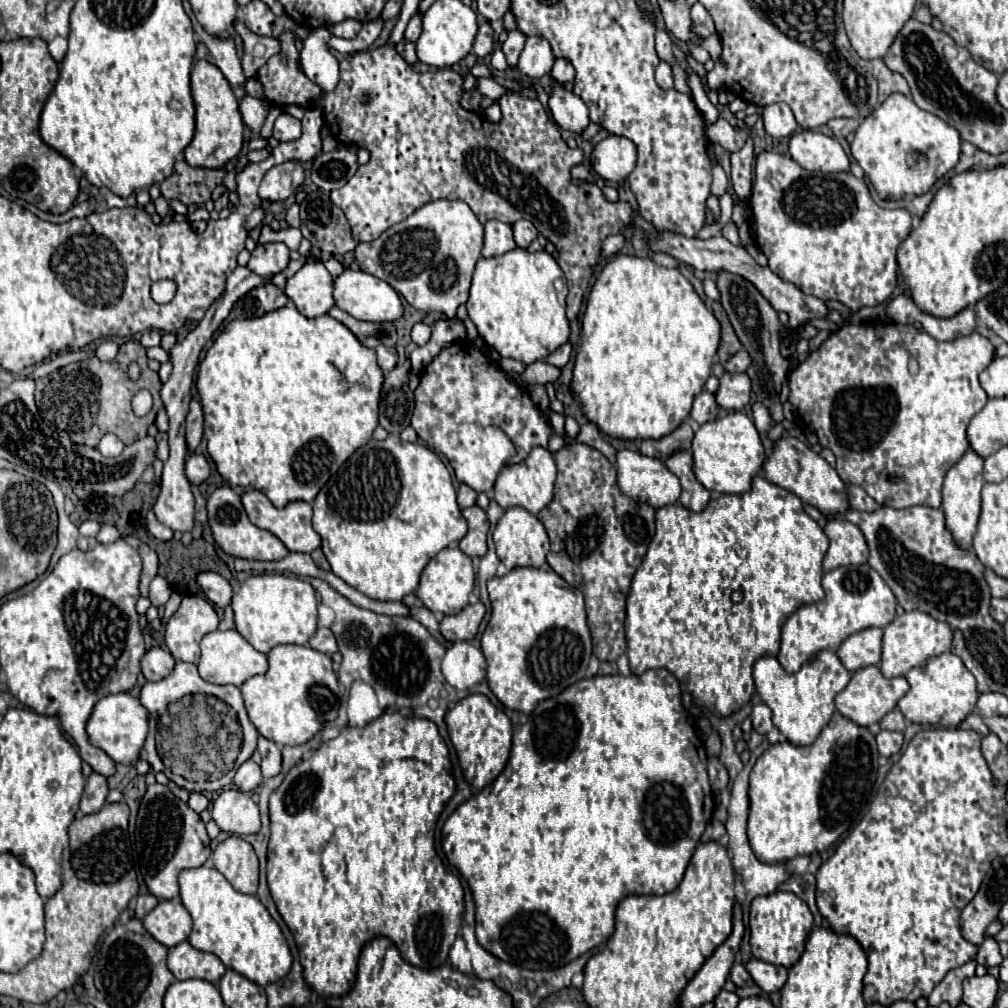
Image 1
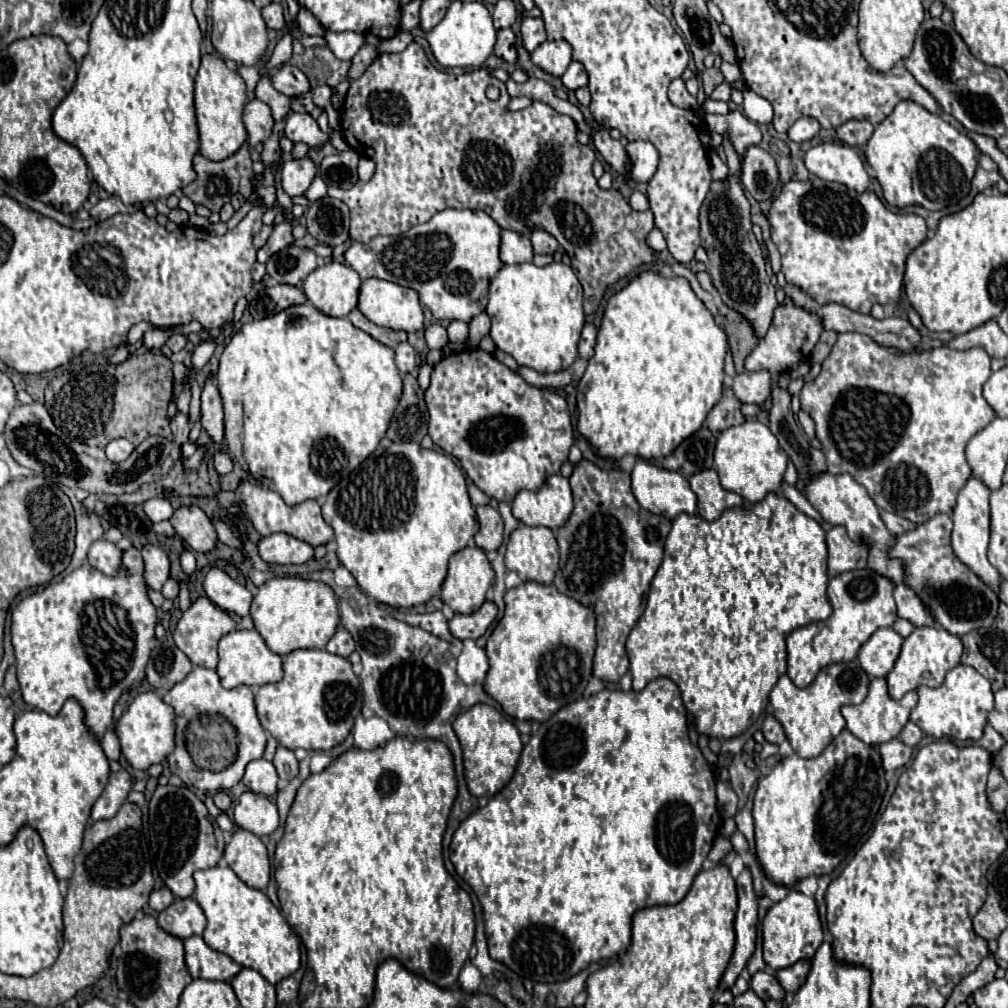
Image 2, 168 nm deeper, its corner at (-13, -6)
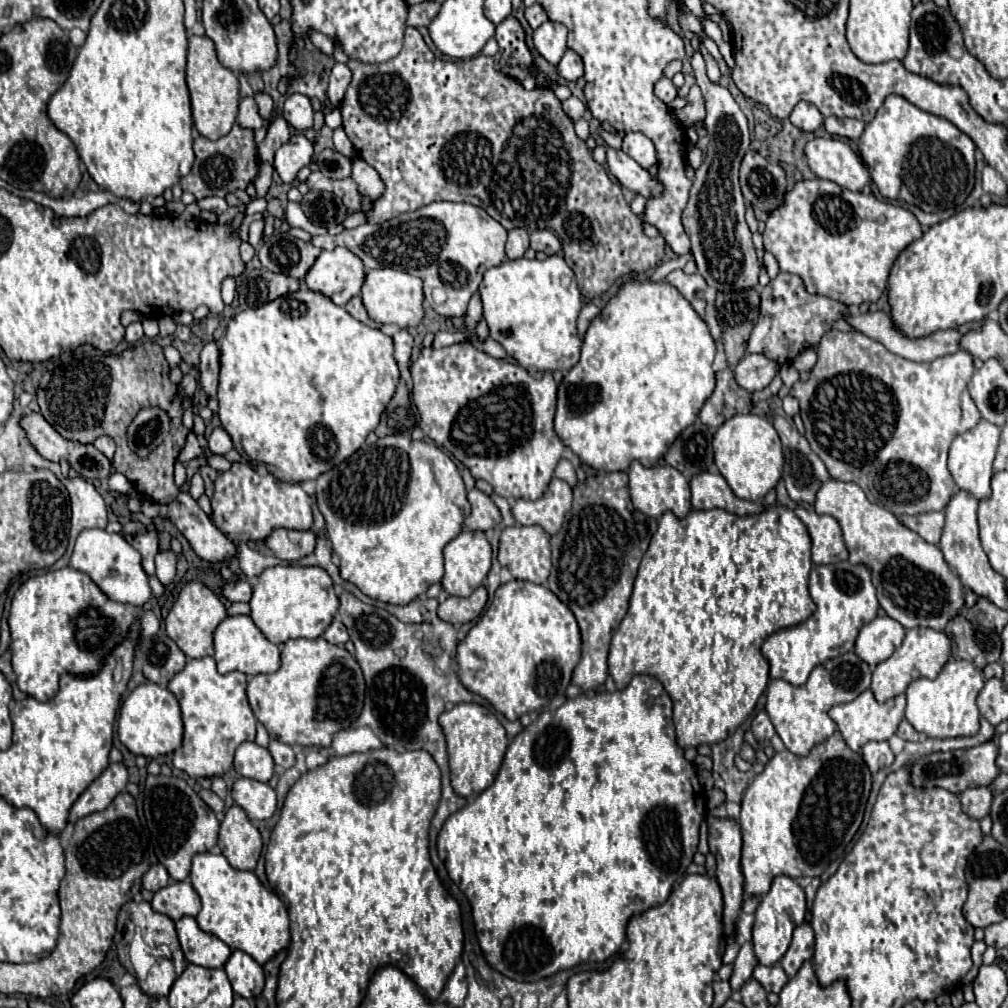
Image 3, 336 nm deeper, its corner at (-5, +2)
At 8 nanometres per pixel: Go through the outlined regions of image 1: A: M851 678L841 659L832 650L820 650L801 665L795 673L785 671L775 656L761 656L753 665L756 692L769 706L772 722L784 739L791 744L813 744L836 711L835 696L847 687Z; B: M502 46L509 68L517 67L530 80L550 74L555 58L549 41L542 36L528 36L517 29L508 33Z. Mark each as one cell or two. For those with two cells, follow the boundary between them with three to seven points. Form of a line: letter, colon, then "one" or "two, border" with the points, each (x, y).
A: one
B: two, border (526, 37), (520, 52), (516, 66)

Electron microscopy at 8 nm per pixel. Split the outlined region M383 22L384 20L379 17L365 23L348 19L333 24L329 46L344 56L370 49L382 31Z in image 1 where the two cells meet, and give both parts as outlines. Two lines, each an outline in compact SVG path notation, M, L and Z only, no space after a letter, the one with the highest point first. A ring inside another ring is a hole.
M379 17L376 18L376 20L362 23L359 34L352 40L336 38L335 35L331 35L329 46L331 49L335 49L339 51L339 53L342 53L344 56L349 55L350 53L370 49L380 35L379 33L382 31L383 22L384 20Z
M348 19L338 24L333 24L331 28L332 35L336 38L343 38L345 40L352 40L357 37L362 28L362 22L358 20Z

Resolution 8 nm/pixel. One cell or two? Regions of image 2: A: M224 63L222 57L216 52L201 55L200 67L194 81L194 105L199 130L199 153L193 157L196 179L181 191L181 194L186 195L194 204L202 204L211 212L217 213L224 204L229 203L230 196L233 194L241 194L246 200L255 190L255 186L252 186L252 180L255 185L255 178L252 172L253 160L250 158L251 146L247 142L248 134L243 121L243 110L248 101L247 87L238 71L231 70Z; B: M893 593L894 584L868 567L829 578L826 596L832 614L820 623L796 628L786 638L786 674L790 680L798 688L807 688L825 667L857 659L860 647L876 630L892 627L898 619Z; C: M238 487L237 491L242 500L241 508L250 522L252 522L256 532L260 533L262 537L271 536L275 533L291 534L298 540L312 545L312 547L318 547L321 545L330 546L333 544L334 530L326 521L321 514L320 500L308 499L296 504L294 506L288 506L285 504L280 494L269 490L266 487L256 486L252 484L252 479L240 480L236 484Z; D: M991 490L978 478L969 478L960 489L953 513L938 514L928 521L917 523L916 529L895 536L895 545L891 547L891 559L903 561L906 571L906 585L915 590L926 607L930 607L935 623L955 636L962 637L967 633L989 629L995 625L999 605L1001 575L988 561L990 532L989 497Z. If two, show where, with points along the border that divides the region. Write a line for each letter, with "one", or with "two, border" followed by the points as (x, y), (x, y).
A: two, border (246, 140), (230, 155), (217, 161), (198, 153)
B: one
C: one
D: two, border (951, 515), (951, 550), (998, 595)

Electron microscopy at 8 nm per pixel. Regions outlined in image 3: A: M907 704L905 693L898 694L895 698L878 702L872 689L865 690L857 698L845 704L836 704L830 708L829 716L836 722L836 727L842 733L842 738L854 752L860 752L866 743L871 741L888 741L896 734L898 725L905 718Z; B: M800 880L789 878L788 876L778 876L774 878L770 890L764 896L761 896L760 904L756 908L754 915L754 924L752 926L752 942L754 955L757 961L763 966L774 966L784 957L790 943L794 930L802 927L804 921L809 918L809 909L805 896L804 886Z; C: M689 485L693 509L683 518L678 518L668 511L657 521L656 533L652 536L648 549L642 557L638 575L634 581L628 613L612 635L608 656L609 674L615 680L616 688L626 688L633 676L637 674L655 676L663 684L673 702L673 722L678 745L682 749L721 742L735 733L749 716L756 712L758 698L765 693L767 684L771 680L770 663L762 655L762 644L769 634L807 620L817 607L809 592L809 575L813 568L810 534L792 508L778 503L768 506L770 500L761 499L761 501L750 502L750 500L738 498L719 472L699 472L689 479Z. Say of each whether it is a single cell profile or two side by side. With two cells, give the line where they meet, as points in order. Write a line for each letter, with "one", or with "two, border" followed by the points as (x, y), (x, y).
A: one
B: one
C: two, border (768, 506), (758, 513), (748, 515), (737, 515), (717, 507), (693, 509)

